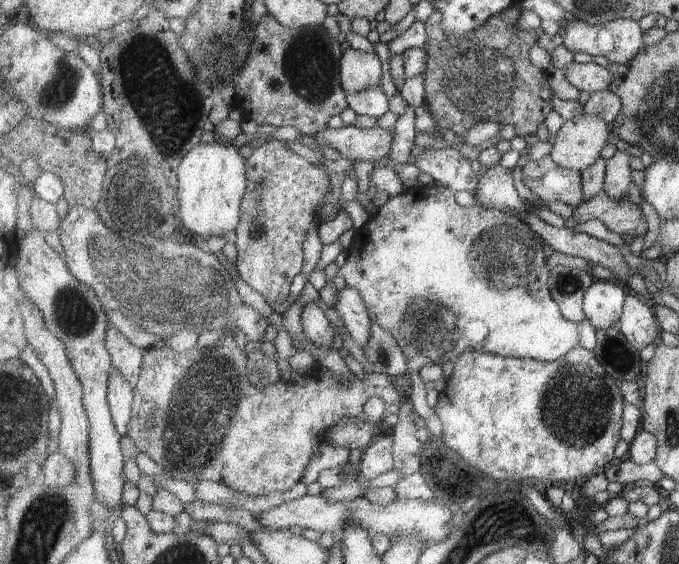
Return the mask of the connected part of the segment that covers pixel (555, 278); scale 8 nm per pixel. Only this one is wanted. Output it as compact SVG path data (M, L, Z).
M562 265L552 267L551 271L549 288L564 317L577 323L583 322L587 319L584 296L596 281L594 273Z

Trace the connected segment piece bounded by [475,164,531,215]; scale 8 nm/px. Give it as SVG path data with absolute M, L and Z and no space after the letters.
M495 165L479 179L479 186L475 190L477 204L500 211L513 210L513 212L528 212L531 206L519 196L513 170L504 165Z

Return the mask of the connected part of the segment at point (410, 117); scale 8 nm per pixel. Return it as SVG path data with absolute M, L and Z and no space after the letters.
M409 104L407 112L399 118L393 134L395 134L395 142L391 148L390 158L405 166L409 162L411 155L415 155L418 151L415 145L415 136L417 136L417 108Z

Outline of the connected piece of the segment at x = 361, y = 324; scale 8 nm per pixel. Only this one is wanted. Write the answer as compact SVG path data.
M348 285L343 290L339 290L334 309L355 344L362 349L367 348L371 338L372 318L359 291Z

